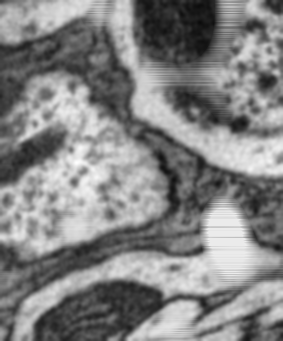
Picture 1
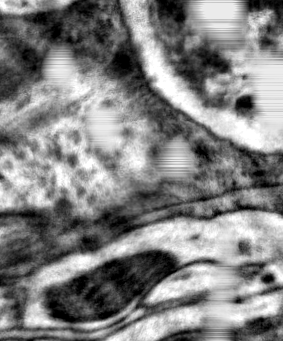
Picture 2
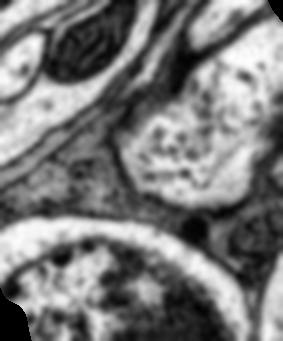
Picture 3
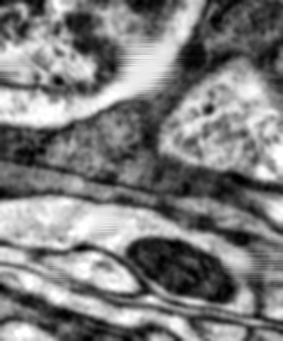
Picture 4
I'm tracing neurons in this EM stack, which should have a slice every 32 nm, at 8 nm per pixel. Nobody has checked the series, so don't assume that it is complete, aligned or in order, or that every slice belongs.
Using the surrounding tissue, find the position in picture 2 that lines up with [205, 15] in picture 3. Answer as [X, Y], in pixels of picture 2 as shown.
[13, 239]

